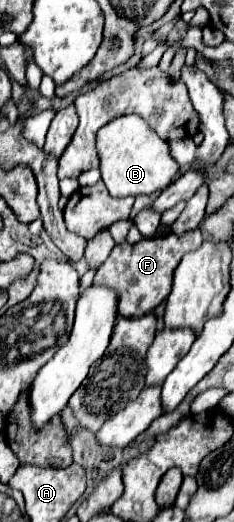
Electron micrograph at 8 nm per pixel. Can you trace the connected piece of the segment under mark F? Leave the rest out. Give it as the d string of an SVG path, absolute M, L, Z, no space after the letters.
M200 229L186 231L184 235L162 235L156 239L144 239L136 245L122 243L112 249L108 259L100 265L94 283L104 283L108 287L116 287L120 291L120 315L122 317L140 317L154 311L162 299L168 297L172 289L174 267L180 263L184 253L194 251L202 243Z

